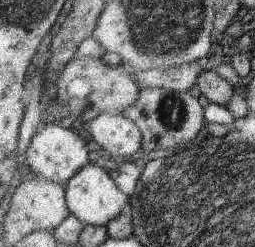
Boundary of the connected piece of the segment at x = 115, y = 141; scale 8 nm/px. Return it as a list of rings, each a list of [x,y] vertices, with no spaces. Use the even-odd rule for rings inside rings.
[[[105,112],[103,116],[85,126],[107,155],[135,156],[145,147],[141,127],[125,114]]]

